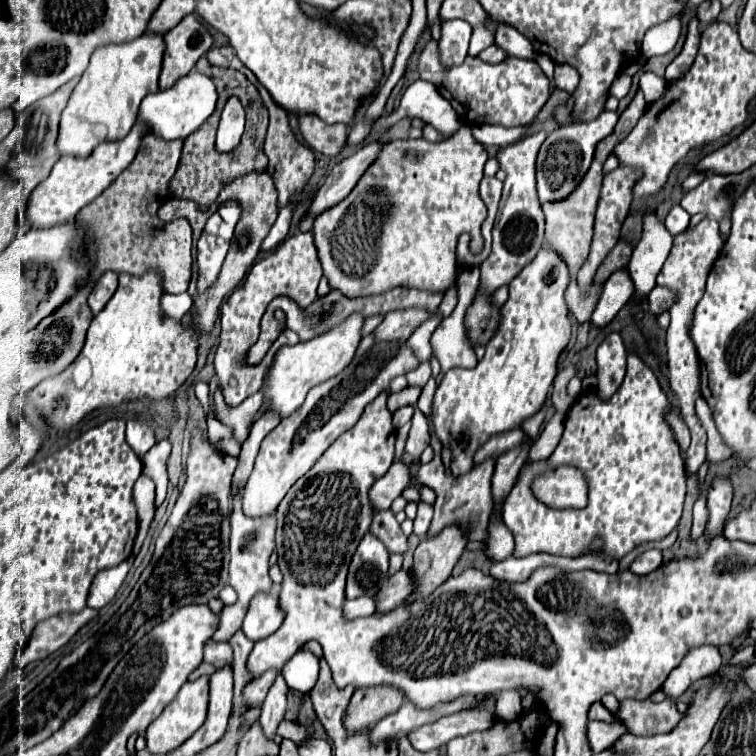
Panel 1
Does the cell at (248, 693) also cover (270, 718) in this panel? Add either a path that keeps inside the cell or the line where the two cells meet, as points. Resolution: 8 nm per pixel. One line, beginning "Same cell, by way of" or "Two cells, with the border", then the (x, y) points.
Two cells, with the border (262, 707), (262, 704), (264, 703), (264, 700), (267, 696), (267, 691), (269, 691), (269, 689), (273, 686), (274, 680), (278, 677), (279, 673)

